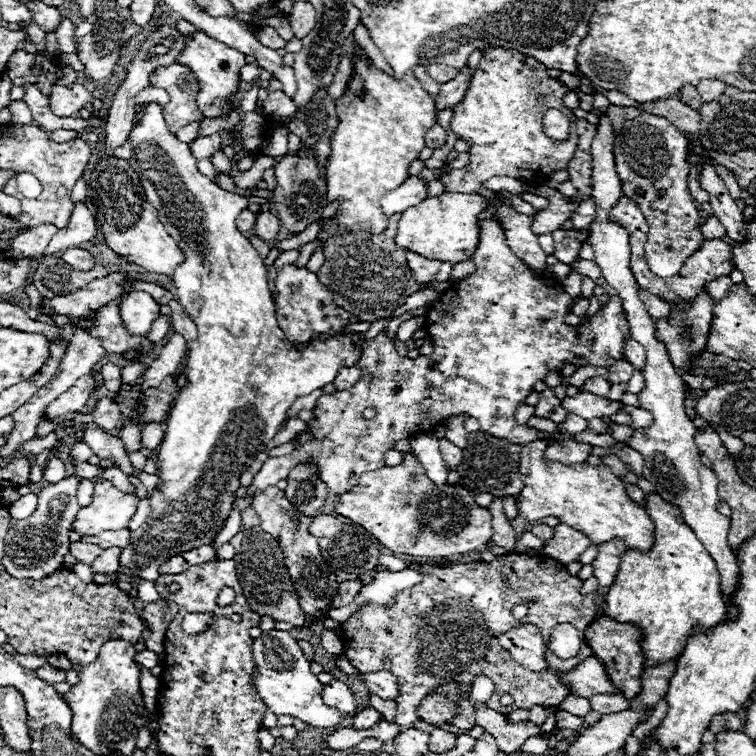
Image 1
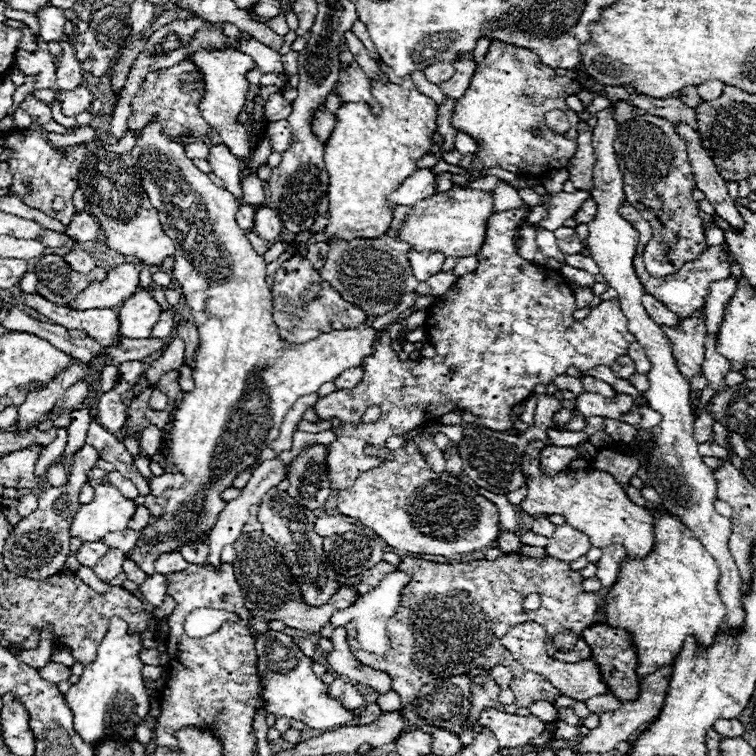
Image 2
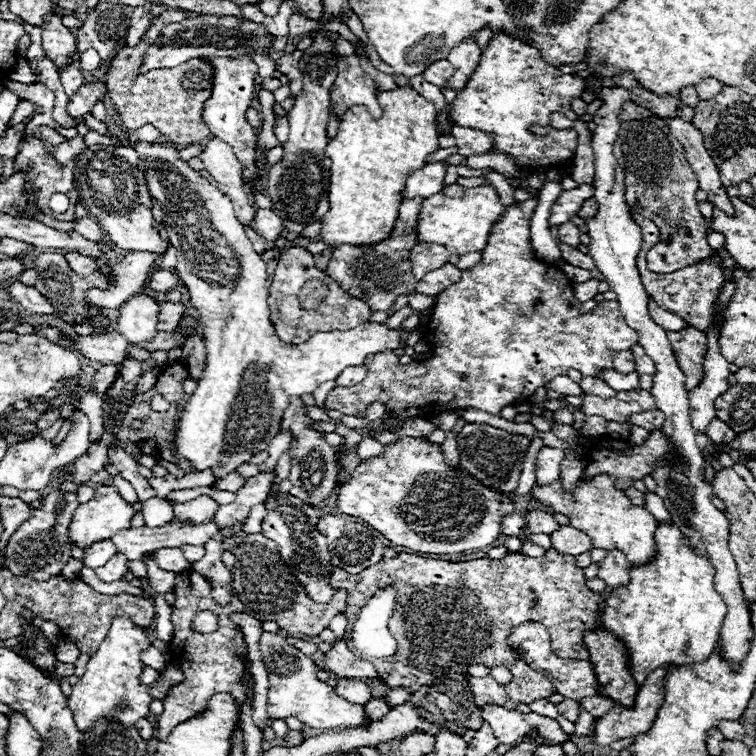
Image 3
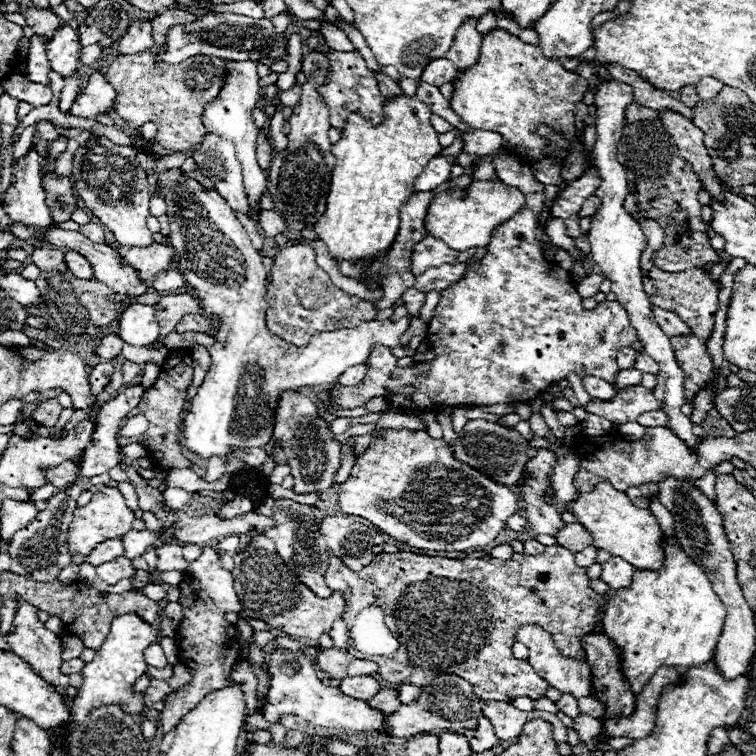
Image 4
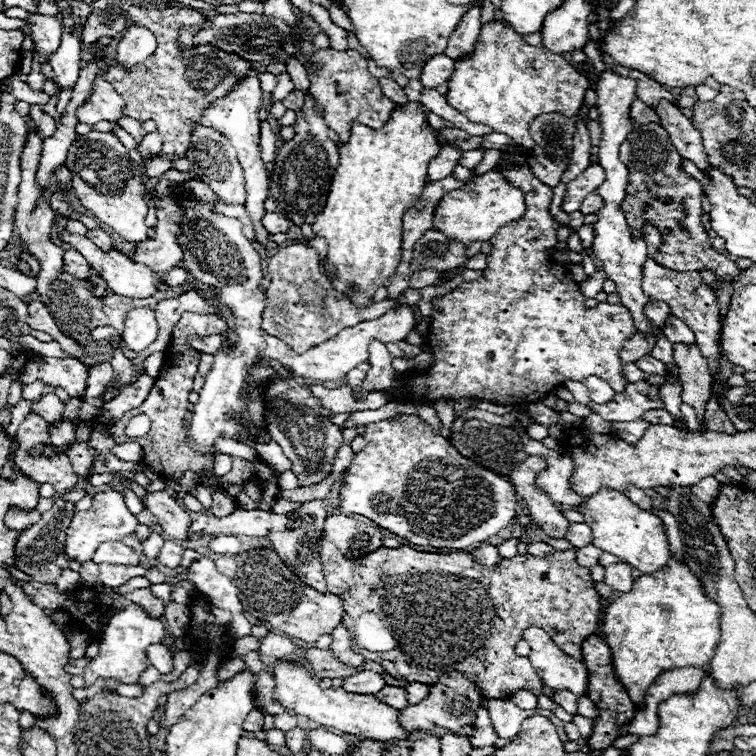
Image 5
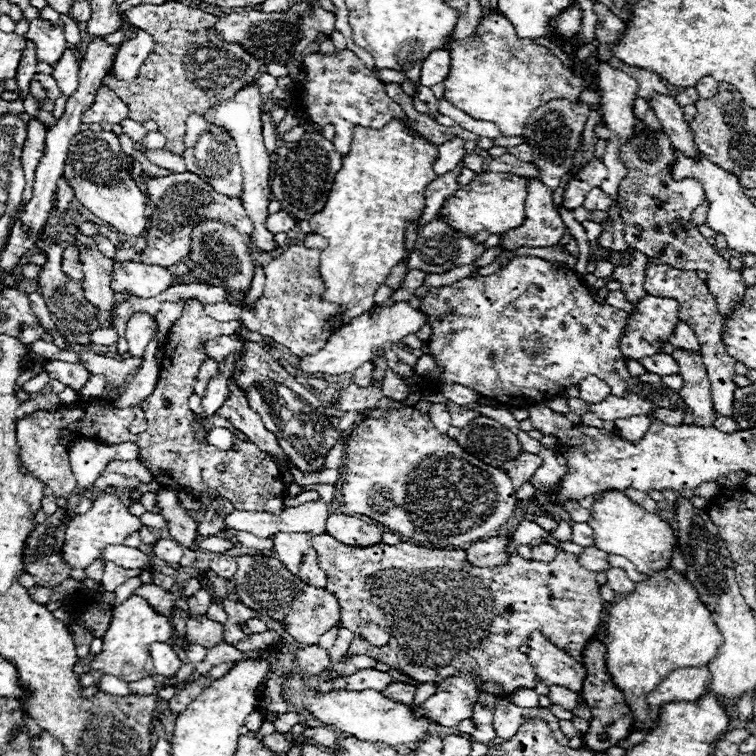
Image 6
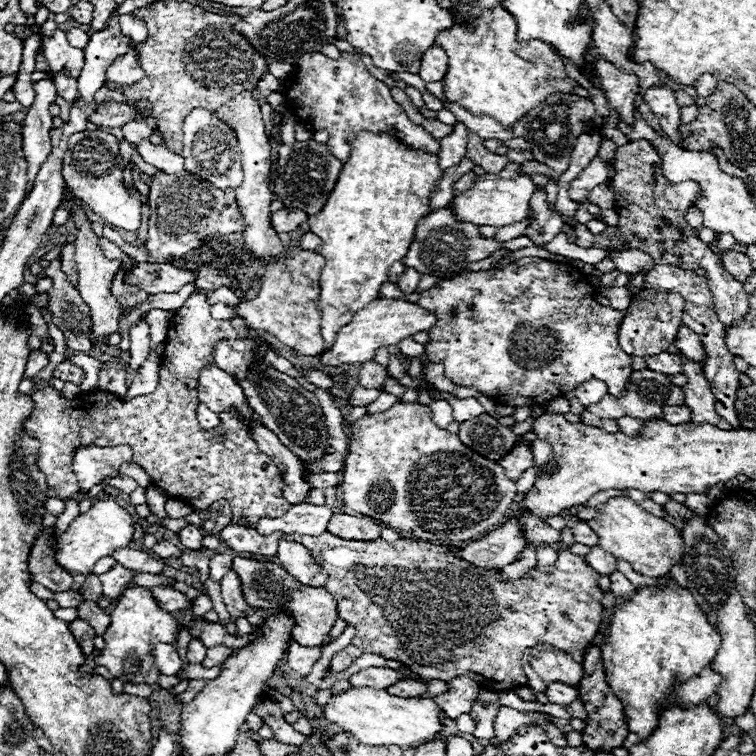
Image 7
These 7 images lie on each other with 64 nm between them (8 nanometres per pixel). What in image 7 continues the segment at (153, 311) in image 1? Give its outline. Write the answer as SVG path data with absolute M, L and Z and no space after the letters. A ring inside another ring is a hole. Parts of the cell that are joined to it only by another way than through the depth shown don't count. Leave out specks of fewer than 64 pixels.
M144 318L130 328L130 342L132 344L130 344L128 366L132 370L140 370L150 352L150 326L146 324Z

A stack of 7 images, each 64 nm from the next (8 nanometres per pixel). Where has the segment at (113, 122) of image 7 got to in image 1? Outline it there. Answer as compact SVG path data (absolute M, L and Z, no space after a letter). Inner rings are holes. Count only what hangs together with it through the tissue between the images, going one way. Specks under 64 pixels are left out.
M58 84L52 86L50 108L56 116L74 116L82 108L86 108L88 102L92 102L92 94L82 84L72 84L70 88Z

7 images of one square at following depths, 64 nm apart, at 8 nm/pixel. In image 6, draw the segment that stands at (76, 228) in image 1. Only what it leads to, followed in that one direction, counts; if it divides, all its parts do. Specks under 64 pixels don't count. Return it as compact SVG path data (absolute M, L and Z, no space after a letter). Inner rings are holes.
M94 236L94 240L96 240L96 244L98 244L98 248L100 248L100 252L104 254L104 256L110 256L110 258L114 258L116 256L116 246L106 238L106 236Z

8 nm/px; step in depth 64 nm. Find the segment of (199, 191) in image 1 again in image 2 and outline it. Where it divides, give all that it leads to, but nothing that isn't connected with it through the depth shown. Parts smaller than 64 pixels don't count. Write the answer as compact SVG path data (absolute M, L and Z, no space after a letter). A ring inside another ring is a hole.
M158 122L144 126L144 136L132 148L132 158L134 168L142 174L144 190L152 206L162 212L162 228L176 246L176 266L172 270L172 278L178 280L184 300L190 306L196 328L200 332L200 350L196 356L196 368L192 372L196 386L192 392L184 394L176 414L172 416L174 422L168 446L168 462L172 464L170 472L182 472L188 482L180 490L166 490L160 498L156 498L156 502L164 508L164 516L158 518L154 526L146 526L148 538L130 556L146 574L154 574L154 562L162 552L180 550L180 546L192 544L198 532L214 528L218 514L226 506L226 502L220 498L220 492L232 484L238 472L254 464L258 454L268 448L268 442L278 438L284 414L292 408L292 404L300 396L316 392L324 382L334 382L342 370L360 366L362 360L374 352L374 340L380 330L360 324L358 328L350 330L324 332L304 344L284 342L278 336L278 328L272 320L272 294L266 284L266 262L252 250L246 232L236 224L240 203L268 206L258 174L250 172L248 177L244 176L243 196L241 199L234 198L228 190L214 186L212 180L200 172L192 160L188 160L184 146L162 134Z

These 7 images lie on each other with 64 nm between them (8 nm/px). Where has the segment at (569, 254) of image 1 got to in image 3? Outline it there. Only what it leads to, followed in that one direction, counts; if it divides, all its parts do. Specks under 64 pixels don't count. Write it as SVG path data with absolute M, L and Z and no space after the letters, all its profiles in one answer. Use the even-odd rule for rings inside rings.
M564 222L560 226L560 240L570 244L570 246L578 246L580 244L580 230L578 230L578 226L572 224L572 222Z

